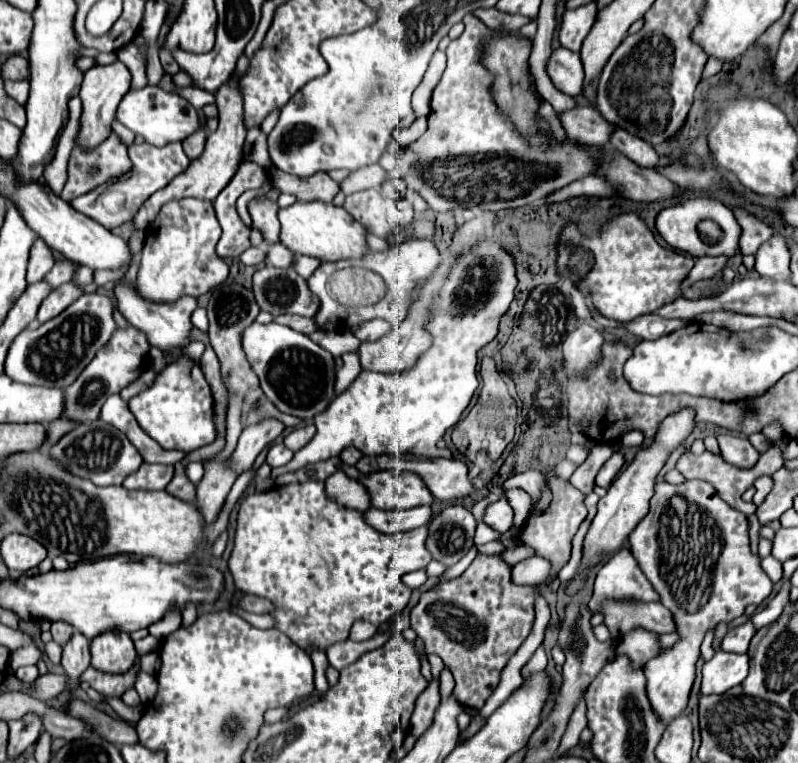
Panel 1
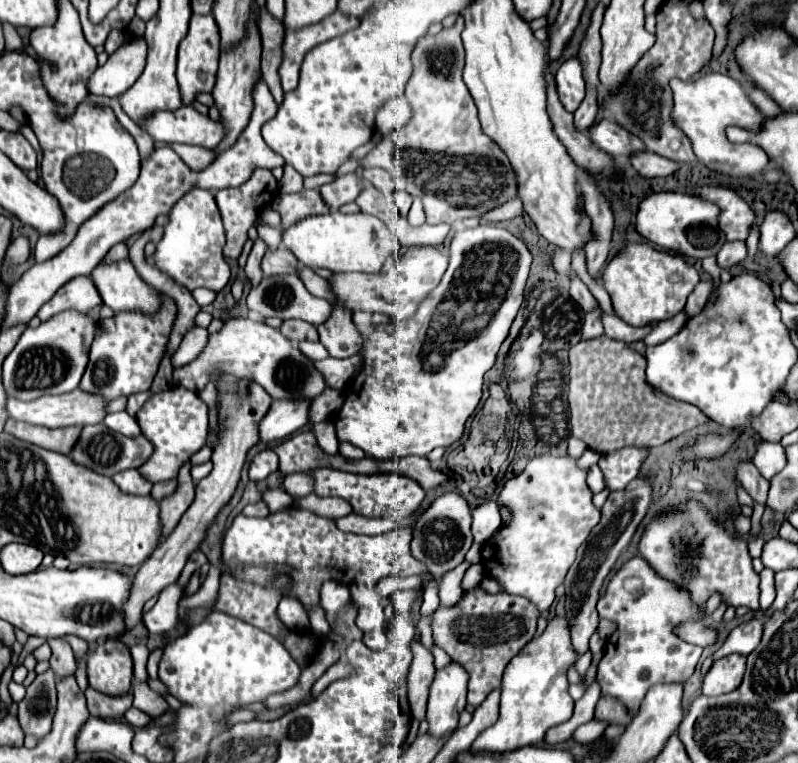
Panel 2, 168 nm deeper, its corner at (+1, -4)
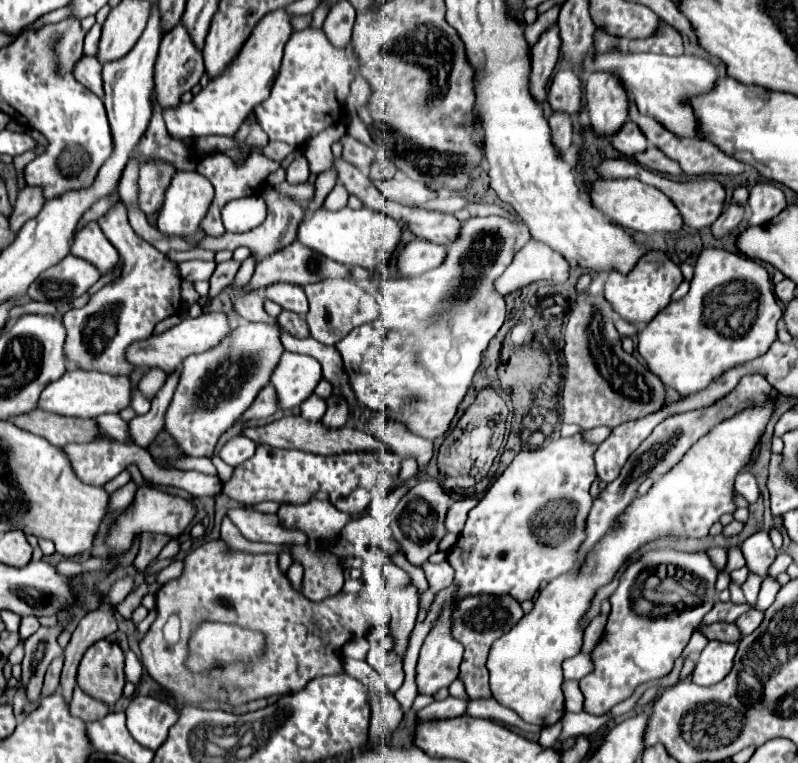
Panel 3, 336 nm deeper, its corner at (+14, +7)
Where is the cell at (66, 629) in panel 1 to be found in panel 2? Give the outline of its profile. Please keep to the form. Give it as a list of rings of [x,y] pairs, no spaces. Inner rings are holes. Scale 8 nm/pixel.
[[[49,639],[47,641],[53,649],[53,655],[49,659],[49,665],[51,669],[55,671],[55,675],[61,679],[61,677],[69,677],[75,673],[77,665],[75,665],[75,657],[73,657],[73,651],[69,647],[69,643],[61,641],[61,639]]]

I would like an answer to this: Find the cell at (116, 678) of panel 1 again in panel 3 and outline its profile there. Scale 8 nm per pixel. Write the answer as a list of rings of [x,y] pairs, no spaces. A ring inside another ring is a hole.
[[[80,686],[74,688],[74,696],[70,702],[72,708],[72,716],[88,722],[88,720],[100,720],[110,712],[110,706],[106,706],[104,702],[88,696]]]

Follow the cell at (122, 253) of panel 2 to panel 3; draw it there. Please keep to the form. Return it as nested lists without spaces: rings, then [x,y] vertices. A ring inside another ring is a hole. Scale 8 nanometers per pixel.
[[[124,208],[108,212],[104,220],[98,220],[106,238],[116,246],[124,258],[122,276],[106,284],[96,292],[84,308],[72,308],[64,314],[64,326],[68,328],[68,340],[64,344],[66,358],[80,370],[100,370],[112,376],[130,376],[136,366],[128,362],[126,350],[130,344],[152,336],[154,326],[180,310],[180,274],[174,262],[170,262],[152,244],[136,236],[128,224]]]

